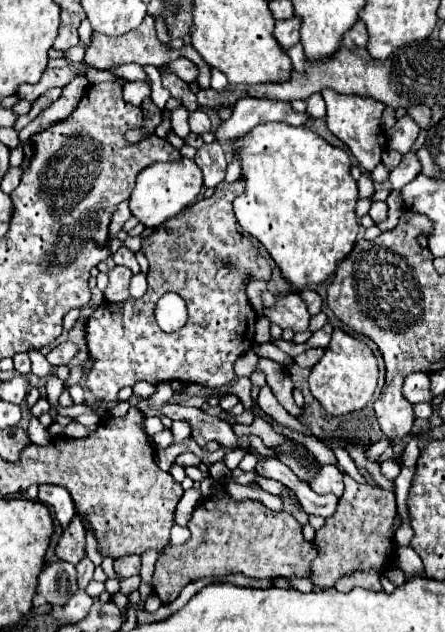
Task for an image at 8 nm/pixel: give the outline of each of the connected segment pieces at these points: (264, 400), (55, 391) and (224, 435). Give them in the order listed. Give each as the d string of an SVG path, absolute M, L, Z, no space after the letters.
M265 385L260 389L257 404L262 411L280 425L306 435L312 435L309 428L303 426L279 404L268 385Z
M51 378L49 382L47 382L47 400L49 400L49 404L51 404L51 410L49 410L49 414L53 416L53 420L59 416L59 412L57 412L57 408L59 408L59 394L63 392L63 380L59 380L59 378Z
M167 404L163 406L163 414L173 418L173 420L185 420L191 426L191 436L193 440L205 448L207 442L217 440L225 448L239 448L239 440L235 432L231 430L231 424L219 422L217 416L211 416L207 412L201 412L199 408L189 408L189 406L179 406L179 404Z

